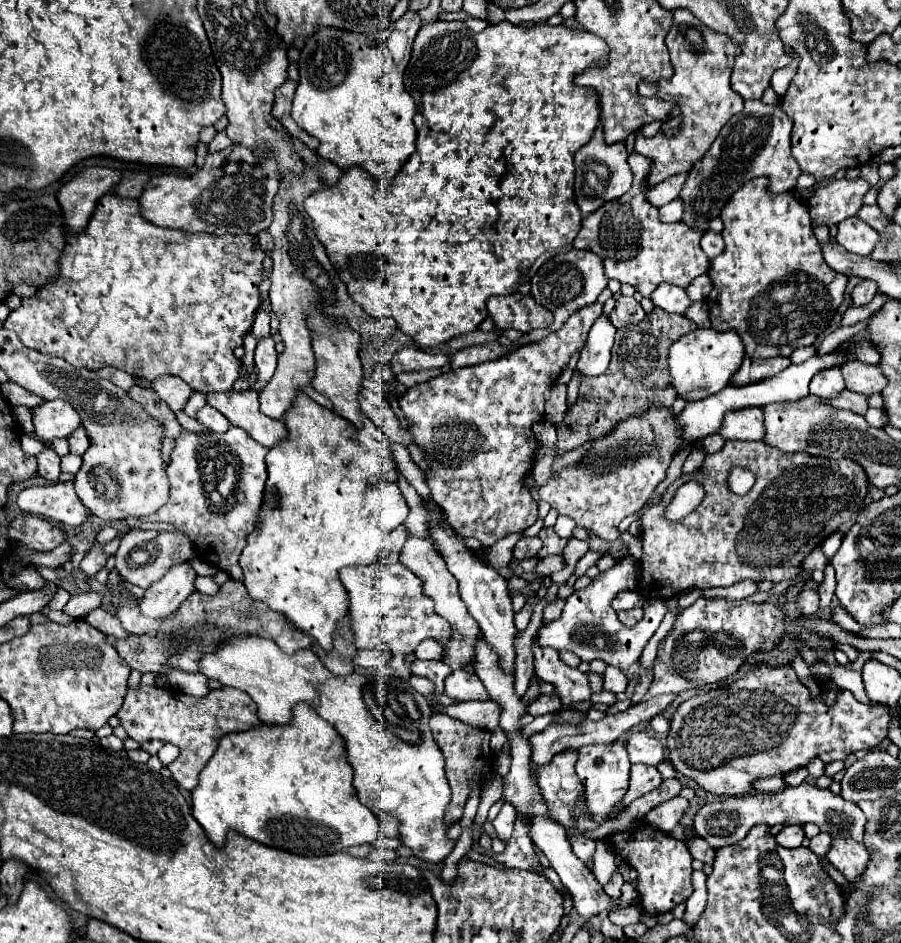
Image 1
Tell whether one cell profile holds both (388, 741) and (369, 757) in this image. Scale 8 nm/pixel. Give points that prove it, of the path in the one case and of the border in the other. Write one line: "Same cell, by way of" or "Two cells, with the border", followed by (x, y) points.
Same cell, by way of (374, 750)

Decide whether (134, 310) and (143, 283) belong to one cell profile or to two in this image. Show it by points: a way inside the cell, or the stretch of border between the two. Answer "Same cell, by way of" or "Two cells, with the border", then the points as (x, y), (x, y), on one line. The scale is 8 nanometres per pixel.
Same cell, by way of (138, 295)

